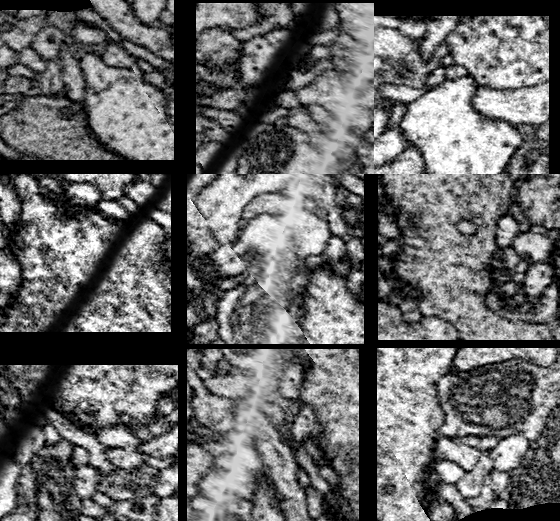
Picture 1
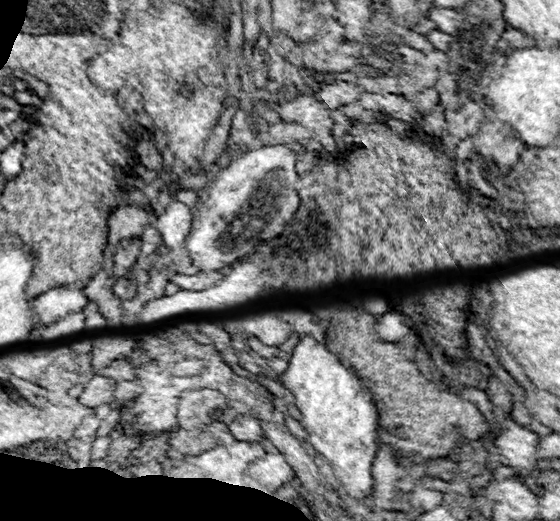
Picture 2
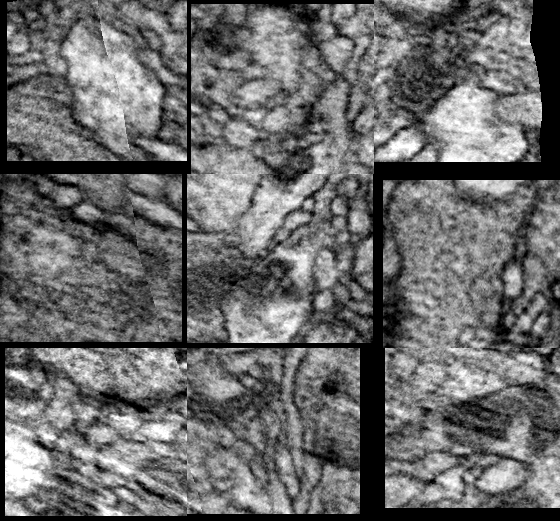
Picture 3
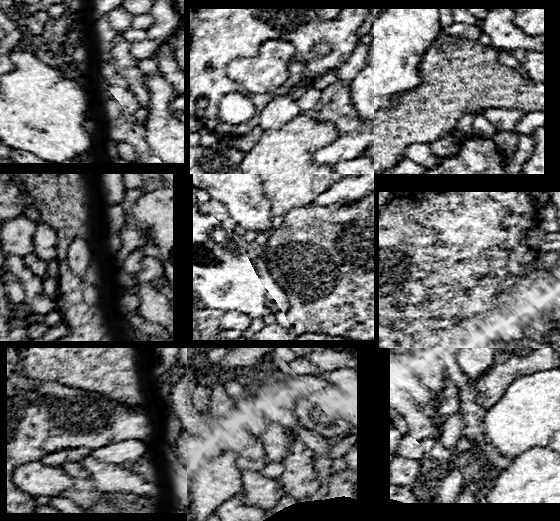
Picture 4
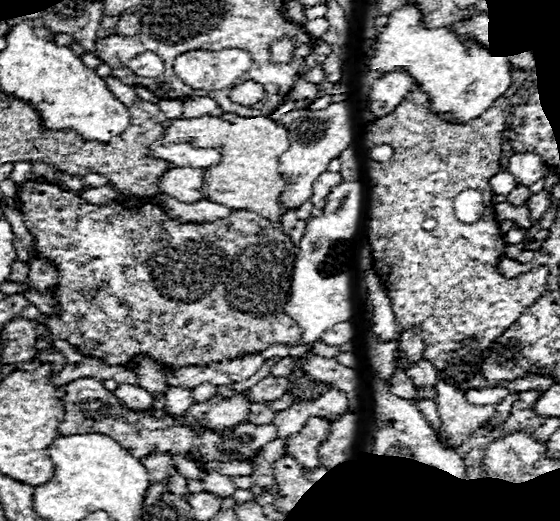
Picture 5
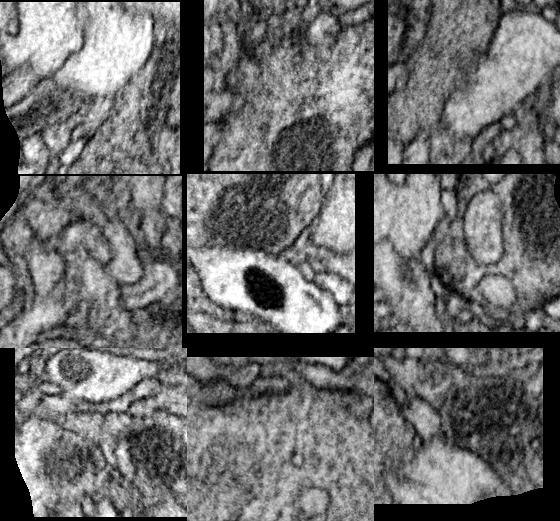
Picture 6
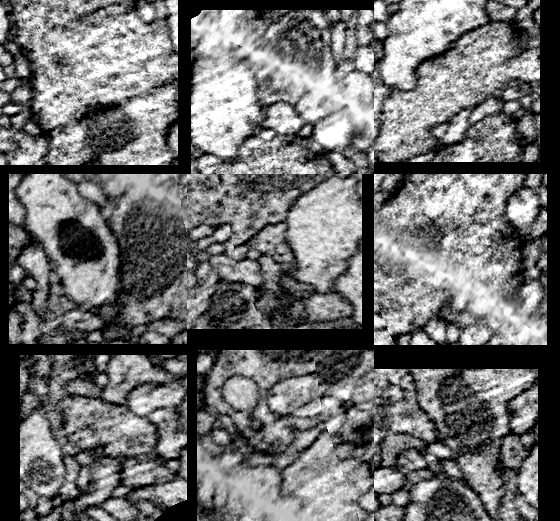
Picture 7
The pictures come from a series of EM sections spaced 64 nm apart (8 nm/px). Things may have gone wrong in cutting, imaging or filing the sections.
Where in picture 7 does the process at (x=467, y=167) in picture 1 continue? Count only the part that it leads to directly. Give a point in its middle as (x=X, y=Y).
(x=222, y=112)

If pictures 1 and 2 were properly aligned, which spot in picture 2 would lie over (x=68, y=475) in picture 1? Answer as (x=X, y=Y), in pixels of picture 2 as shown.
(x=451, y=75)

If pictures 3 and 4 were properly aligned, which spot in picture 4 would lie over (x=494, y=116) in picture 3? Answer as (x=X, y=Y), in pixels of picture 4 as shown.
(x=17, y=101)

